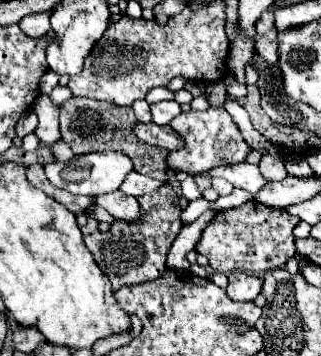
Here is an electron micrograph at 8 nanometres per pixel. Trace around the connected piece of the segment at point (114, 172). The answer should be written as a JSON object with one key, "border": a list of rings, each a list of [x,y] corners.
{"border":[[[93,152],[93,154],[79,154],[69,162],[51,162],[45,166],[47,178],[57,186],[71,194],[85,194],[85,196],[101,196],[107,192],[119,190],[125,176],[133,170],[133,162],[127,154],[121,152]]]}

